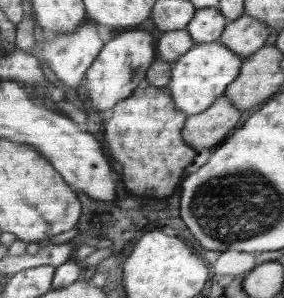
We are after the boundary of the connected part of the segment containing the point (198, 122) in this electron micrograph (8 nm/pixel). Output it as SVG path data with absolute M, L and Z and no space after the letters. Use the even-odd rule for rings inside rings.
M223 95L201 114L189 117L189 127L185 127L185 143L189 143L195 151L209 149L223 141L231 129L235 129L239 119L241 110Z

